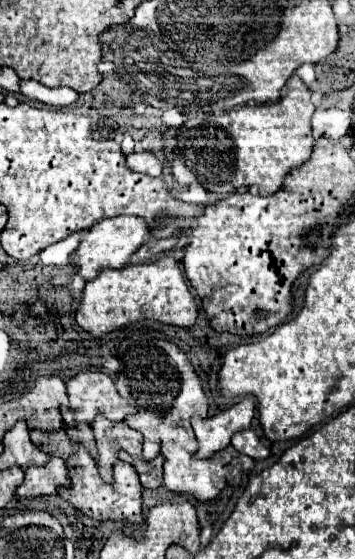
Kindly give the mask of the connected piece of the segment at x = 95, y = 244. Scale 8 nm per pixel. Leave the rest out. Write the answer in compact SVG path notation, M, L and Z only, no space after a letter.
M118 216L118 218L104 218L88 228L88 234L80 240L74 252L74 266L82 274L84 280L92 280L104 268L124 268L130 256L148 240L146 222L138 216Z

